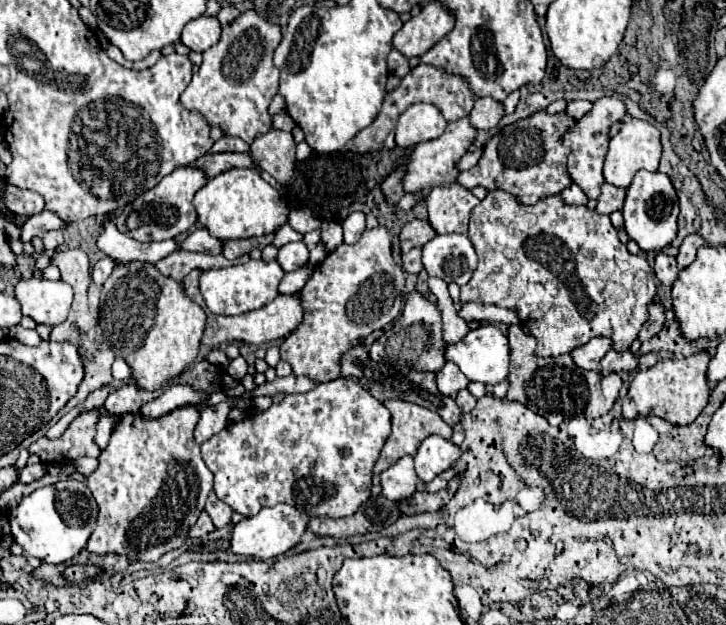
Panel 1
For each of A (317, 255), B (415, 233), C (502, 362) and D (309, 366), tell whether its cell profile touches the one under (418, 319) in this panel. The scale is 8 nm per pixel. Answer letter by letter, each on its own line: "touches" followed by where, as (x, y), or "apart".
A: apart
B: apart
C: touches (442, 352)
D: touches (401, 312)

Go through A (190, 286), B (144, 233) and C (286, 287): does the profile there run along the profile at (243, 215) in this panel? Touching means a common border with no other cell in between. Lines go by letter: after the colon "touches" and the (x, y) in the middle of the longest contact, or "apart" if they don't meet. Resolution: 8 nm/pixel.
A: apart
B: touches (192, 200)
C: apart

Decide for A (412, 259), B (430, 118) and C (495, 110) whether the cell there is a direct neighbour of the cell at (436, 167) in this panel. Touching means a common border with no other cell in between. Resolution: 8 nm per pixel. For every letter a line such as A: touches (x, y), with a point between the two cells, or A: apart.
A: apart
B: touches (430, 139)
C: touches (472, 124)

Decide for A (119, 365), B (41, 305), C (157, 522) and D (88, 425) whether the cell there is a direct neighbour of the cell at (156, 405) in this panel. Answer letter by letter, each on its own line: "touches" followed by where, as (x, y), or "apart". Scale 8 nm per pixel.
A: apart
B: apart
C: touches (162, 415)
D: apart

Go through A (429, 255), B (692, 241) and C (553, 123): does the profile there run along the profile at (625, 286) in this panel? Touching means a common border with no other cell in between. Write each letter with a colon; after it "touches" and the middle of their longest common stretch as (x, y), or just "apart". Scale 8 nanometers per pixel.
A: touches (477, 259)
B: apart
C: touches (518, 198)

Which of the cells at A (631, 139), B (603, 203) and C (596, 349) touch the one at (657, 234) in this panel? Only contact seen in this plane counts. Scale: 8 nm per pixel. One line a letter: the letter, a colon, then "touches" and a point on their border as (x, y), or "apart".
A: touches (639, 171)
B: touches (624, 199)
C: apart

